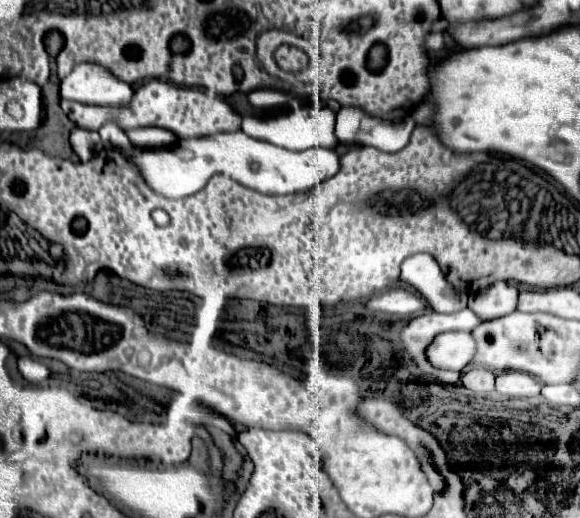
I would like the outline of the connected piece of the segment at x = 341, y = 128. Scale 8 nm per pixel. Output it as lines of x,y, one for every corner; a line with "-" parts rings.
342,107
336,115
336,137
340,143
370,145
384,153
398,153
412,135
416,121
406,117
402,123
370,119
362,109

